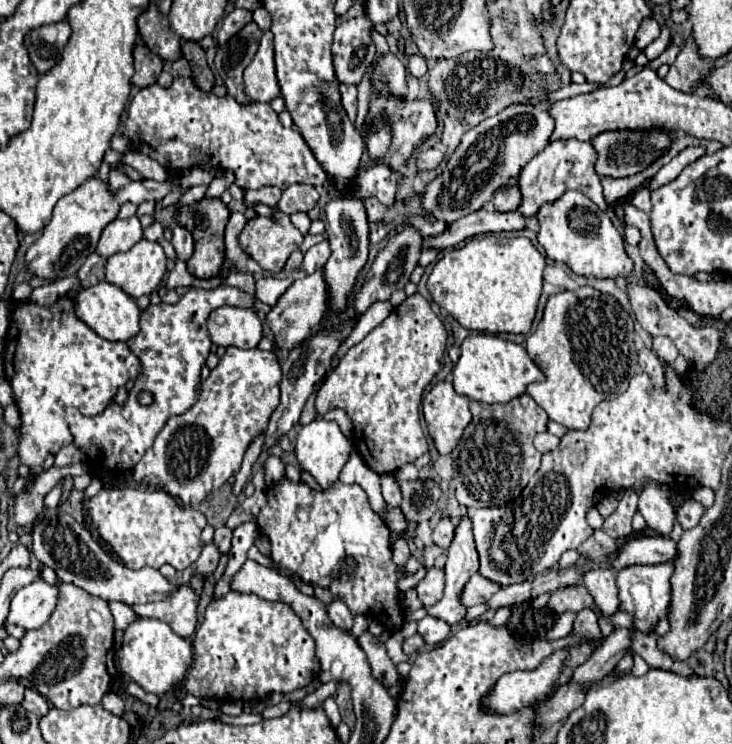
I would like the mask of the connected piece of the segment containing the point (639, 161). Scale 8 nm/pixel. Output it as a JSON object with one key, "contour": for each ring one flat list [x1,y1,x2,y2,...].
{"contour":[[610,130,594,136,592,146,596,150,596,162,594,170,600,176,608,178,628,178,642,170,646,170,650,164,654,164,660,156,664,156,672,146,672,136,666,130]]}

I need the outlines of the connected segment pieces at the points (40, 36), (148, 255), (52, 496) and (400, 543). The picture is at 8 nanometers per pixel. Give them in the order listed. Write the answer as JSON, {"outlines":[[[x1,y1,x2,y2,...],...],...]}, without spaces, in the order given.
{"outlines":[[[66,20,58,24,40,26,26,36,26,48,30,52,30,60,40,74,46,74,54,68,64,52,64,46,70,40,70,24]],[[140,240,128,252,108,258,106,282,120,286,132,298,152,294,166,274,166,254,158,242]],[[63,478,57,483,57,485,46,495,44,499,44,506,46,508,57,508,61,495,62,495,62,487,63,487]],[[398,538,396,544,394,544,394,566,396,566,398,570,402,570,402,566,408,562,408,558,410,558,410,548,408,548,408,544,406,544,406,540]]]}

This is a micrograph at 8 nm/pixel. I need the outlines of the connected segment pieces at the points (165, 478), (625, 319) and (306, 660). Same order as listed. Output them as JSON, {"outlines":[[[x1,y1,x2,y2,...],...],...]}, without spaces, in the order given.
{"outlines":[[[228,348,226,354,220,358,220,364,210,370,210,376,202,382,198,402,188,412,172,416,154,440,152,448,134,466,136,482,142,486,158,486,168,494,178,496,184,504,196,506,200,500,204,500,210,490,224,486,224,482,228,482,228,478,240,470,240,462,246,448,250,446,254,436,266,430,268,418,280,402,280,380,282,370,272,350,264,352,260,348]],[[590,286,566,290,548,298,542,322,534,334,526,338,526,352,546,376,544,382,530,384,526,392,540,408,546,410,550,420,566,426,568,430,586,430,590,426,594,406,598,406,602,400,620,396,628,388,630,378,636,374,638,358,634,348,634,320,612,296,606,296]],[[230,590,224,596,212,598,212,602,204,612,204,620,198,626,192,640,194,664,188,670,186,680,182,682,182,690,196,698,222,702,222,700,252,700,258,698,258,694,272,694,274,690,304,688,320,672,314,648,316,646,312,638,308,638,308,632,304,630,304,626,300,626,300,618,292,614,290,606,284,606,284,602,262,600,256,594,242,594]]]}

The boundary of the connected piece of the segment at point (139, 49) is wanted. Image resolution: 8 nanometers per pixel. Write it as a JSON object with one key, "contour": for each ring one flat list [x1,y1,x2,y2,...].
{"contour":[[136,46,134,50,134,76,132,76,132,84,138,88,146,88,150,84,154,84,162,72,162,58,158,54,154,54,152,50,148,52,148,48,144,46]]}

